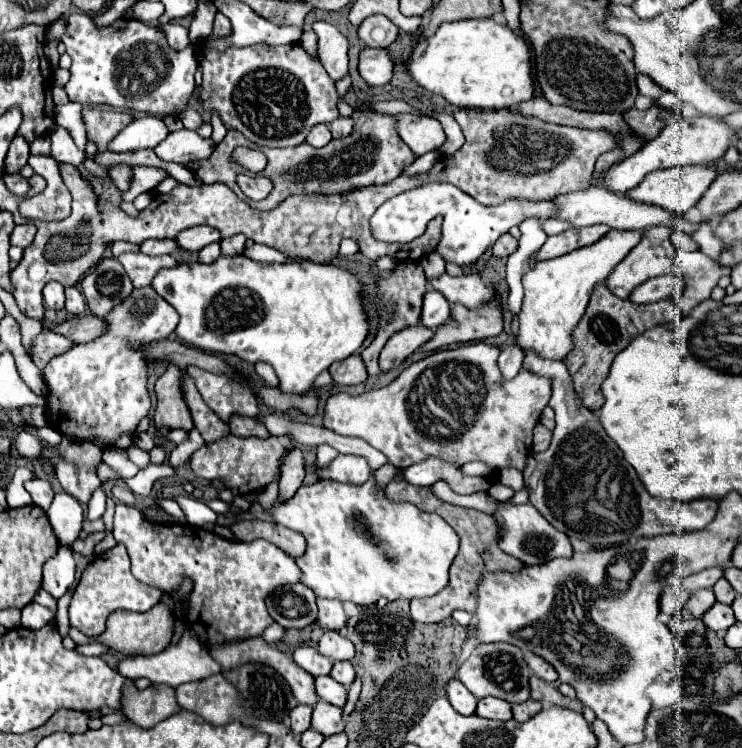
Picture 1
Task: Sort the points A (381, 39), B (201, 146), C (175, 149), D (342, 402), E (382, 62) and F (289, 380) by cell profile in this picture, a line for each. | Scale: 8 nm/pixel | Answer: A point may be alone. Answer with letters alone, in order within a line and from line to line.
A
B C
D
E
F

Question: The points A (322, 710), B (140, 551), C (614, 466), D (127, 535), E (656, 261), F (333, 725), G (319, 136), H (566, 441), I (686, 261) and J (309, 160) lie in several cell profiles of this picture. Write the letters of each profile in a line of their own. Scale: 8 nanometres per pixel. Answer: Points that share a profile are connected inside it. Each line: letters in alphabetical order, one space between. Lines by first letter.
A F
B D
C H
E
G
I
J

